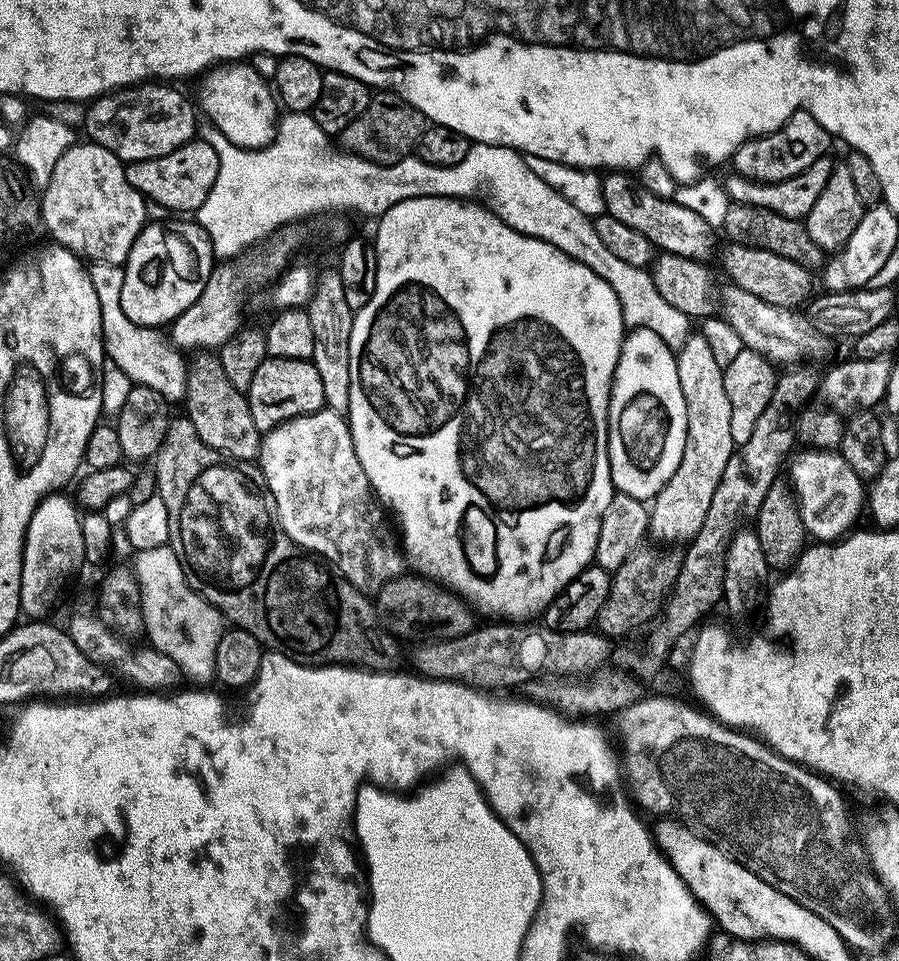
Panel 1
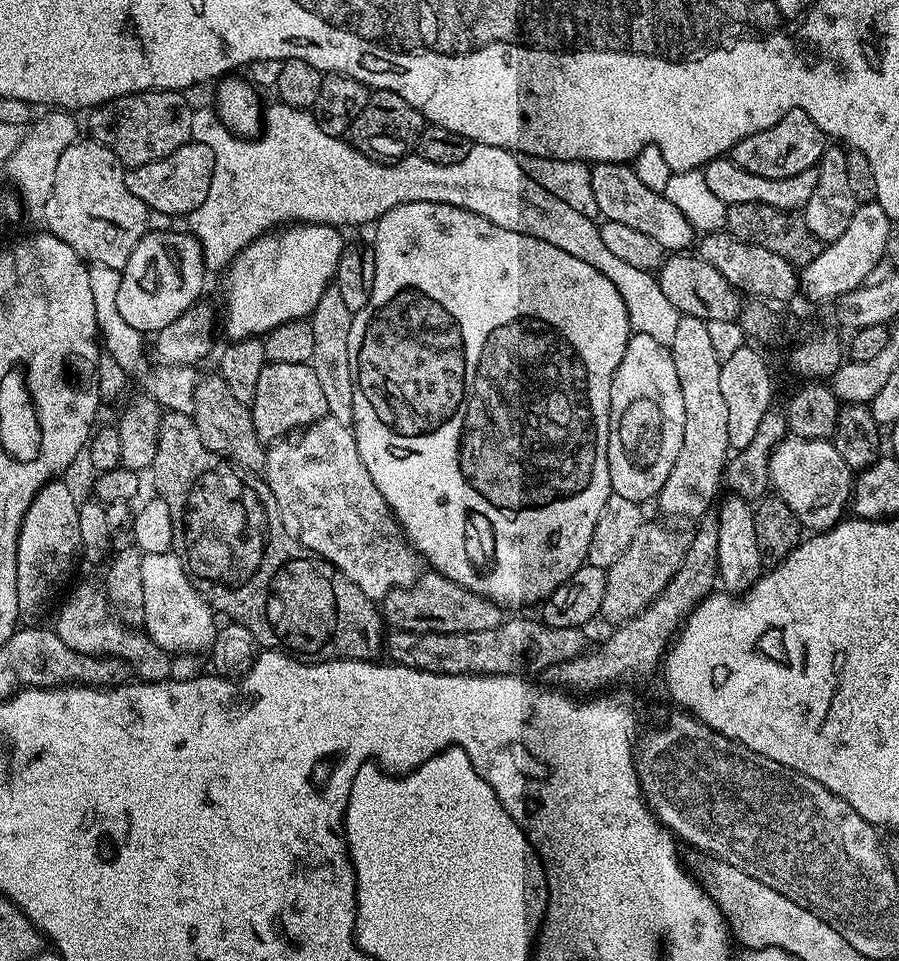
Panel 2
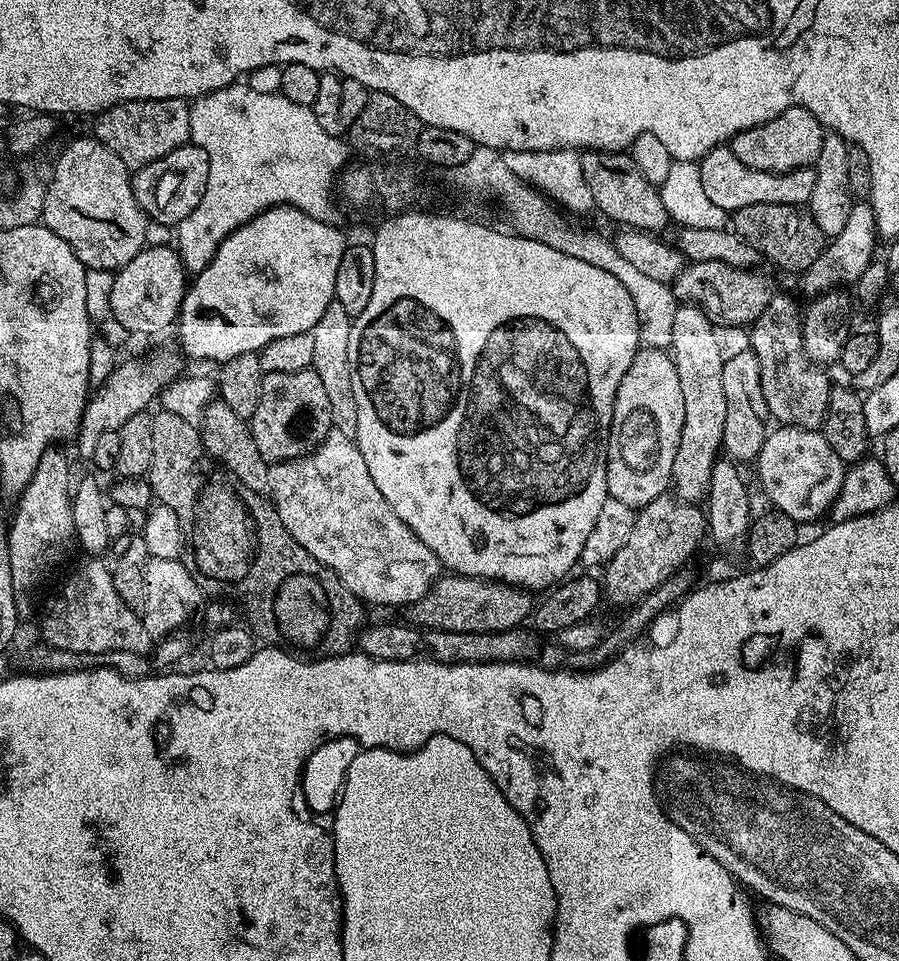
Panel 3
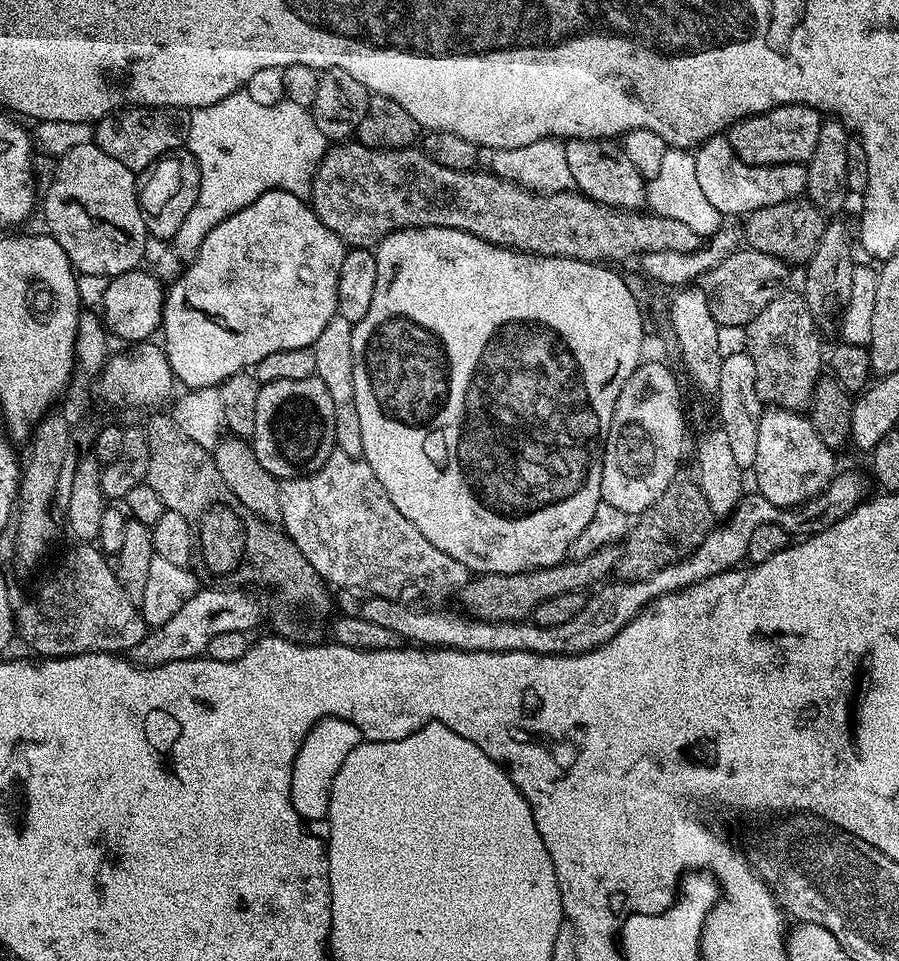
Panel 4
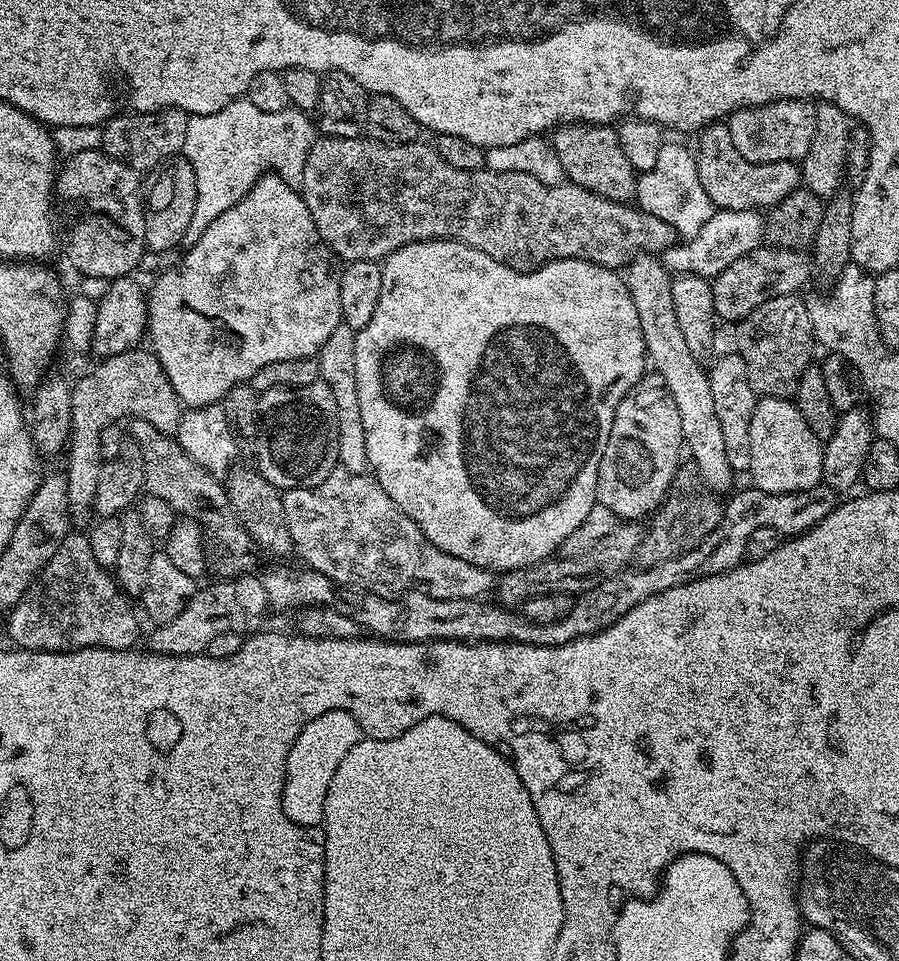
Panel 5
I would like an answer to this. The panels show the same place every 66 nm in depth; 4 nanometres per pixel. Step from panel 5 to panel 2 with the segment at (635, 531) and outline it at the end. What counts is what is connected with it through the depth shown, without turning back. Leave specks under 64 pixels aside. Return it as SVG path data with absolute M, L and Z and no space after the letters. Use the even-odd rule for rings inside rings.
M425 571L415 584L391 588L382 601L382 619L389 629L426 634L462 634L464 631L491 630L506 619L505 609L455 584L437 572Z

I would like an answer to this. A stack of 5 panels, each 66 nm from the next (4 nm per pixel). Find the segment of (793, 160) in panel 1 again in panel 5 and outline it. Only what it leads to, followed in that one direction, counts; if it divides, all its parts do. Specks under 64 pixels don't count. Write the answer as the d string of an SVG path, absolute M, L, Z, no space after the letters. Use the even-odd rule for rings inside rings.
M775 100L769 104L753 104L751 108L737 108L726 123L734 150L755 164L773 164L794 160L803 161L806 150L814 138L816 104L806 100Z

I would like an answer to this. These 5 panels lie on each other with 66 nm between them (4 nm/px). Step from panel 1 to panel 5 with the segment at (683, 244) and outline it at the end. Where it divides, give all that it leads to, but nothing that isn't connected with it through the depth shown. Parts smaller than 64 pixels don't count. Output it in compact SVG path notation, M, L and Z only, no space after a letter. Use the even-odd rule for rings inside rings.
M564 122L551 133L550 143L557 152L565 177L599 196L628 202L635 197L638 173L622 154L620 133L607 124Z

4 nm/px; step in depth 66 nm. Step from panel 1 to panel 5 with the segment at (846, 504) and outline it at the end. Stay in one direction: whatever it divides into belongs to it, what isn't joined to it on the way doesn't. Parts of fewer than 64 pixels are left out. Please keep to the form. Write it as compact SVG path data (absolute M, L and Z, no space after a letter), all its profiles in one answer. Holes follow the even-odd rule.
M766 396L757 399L750 418L751 483L770 494L783 492L809 492L823 477L822 442L810 430L806 418L791 399L783 396Z

